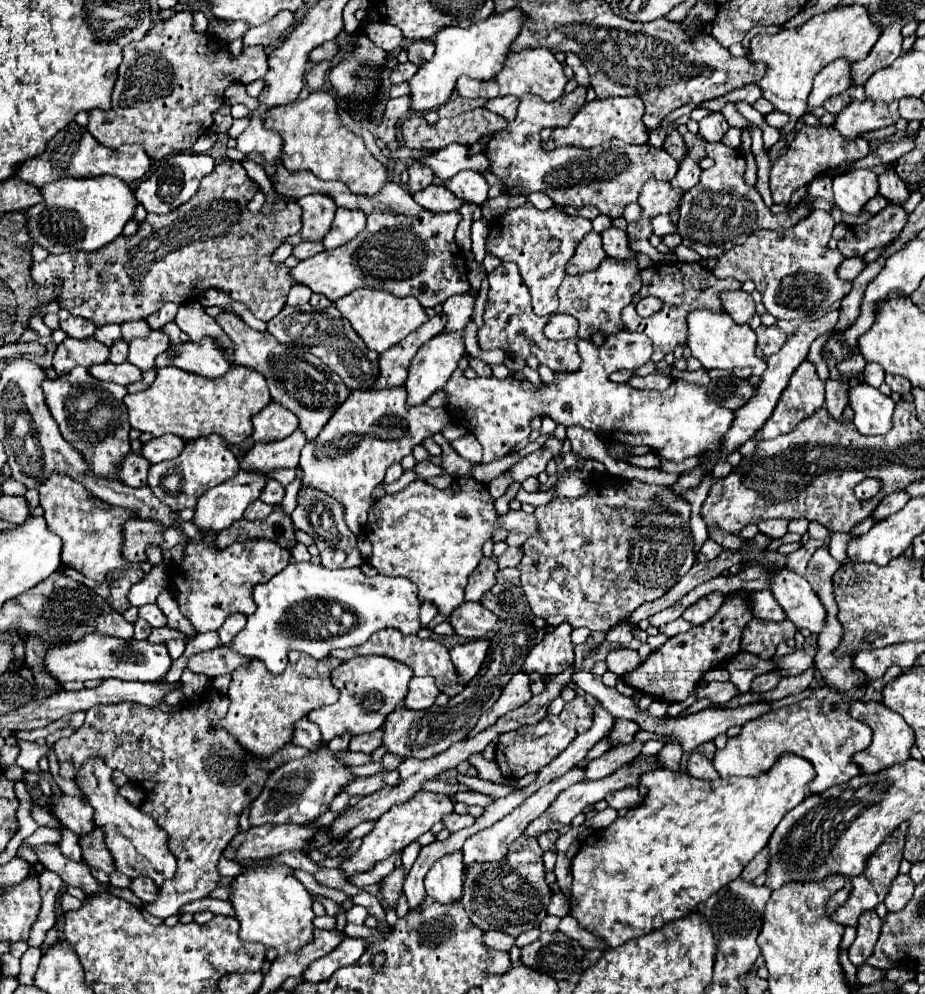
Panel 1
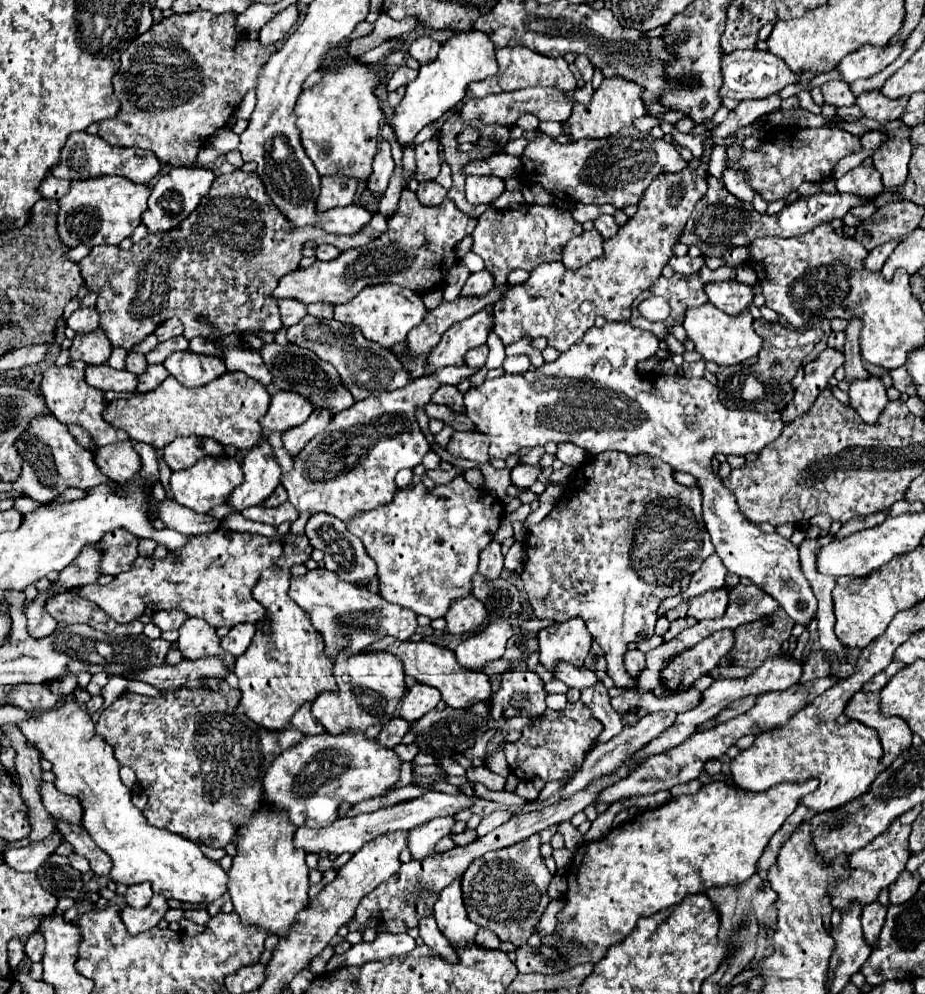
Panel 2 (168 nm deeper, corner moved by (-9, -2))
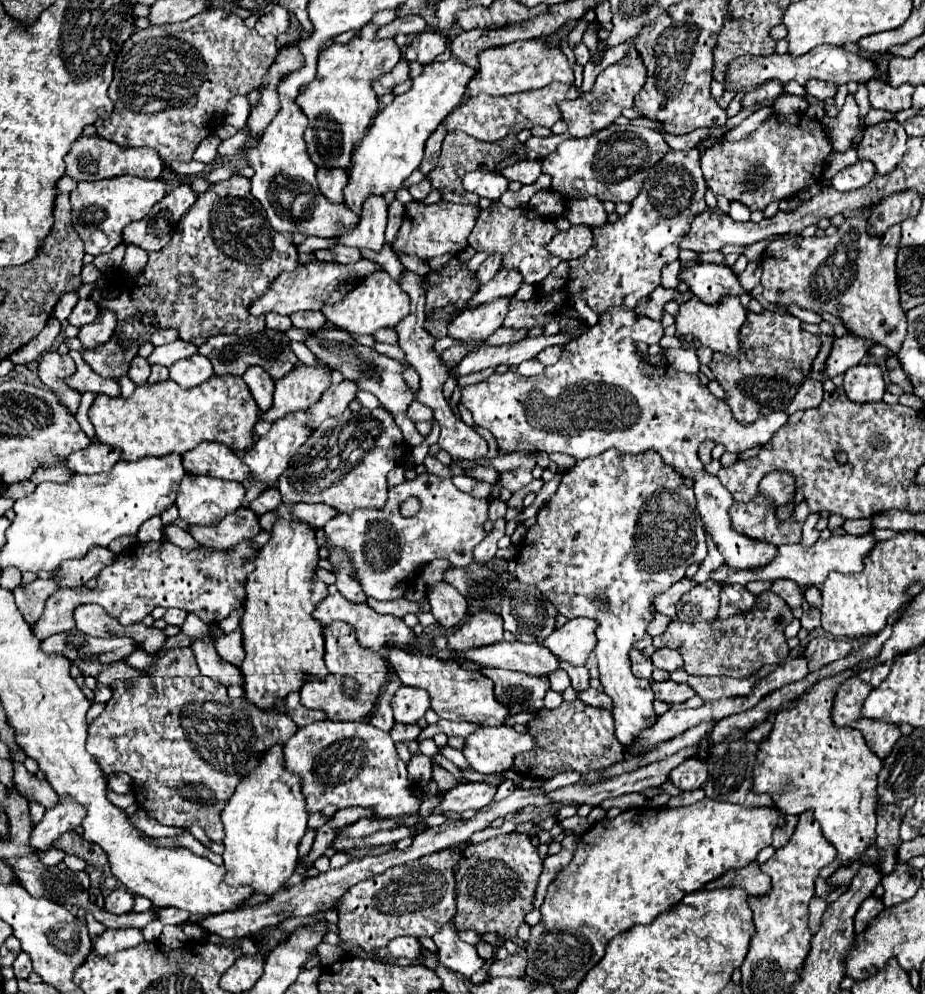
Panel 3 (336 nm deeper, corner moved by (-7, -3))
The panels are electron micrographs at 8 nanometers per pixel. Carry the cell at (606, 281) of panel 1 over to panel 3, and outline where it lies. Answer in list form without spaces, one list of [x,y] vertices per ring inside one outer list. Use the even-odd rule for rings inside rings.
[[[697,148],[683,152],[669,152],[649,168],[641,194],[631,202],[631,210],[615,224],[605,224],[593,230],[593,248],[577,258],[561,262],[543,282],[535,284],[531,300],[509,298],[509,312],[503,320],[505,328],[533,328],[545,326],[567,314],[563,330],[581,330],[583,316],[575,310],[575,300],[581,298],[587,306],[603,314],[613,306],[633,310],[635,304],[651,294],[661,280],[661,268],[679,260],[679,242],[689,232],[689,226],[707,204],[703,194],[707,190]]]

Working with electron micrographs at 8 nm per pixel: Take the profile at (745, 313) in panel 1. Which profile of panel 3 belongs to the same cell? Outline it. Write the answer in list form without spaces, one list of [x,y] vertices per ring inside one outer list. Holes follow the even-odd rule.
[[[699,262],[689,270],[681,270],[679,278],[705,304],[719,304],[725,296],[741,296],[745,292],[733,270],[721,264]],[[701,268],[709,268],[709,272],[701,276]]]

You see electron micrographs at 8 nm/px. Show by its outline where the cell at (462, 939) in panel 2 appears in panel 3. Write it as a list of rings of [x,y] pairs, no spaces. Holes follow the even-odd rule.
[[[447,922],[433,936],[433,942],[437,946],[437,956],[439,956],[441,964],[447,966],[449,970],[461,972],[465,976],[473,976],[485,964],[485,960],[477,954],[475,946],[471,946],[459,938],[459,932],[453,926],[453,922]]]

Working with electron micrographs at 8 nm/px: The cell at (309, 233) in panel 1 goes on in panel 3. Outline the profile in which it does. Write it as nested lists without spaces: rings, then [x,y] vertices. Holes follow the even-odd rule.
[[[321,168],[317,170],[317,180],[323,196],[333,202],[333,204],[343,204],[343,190],[349,184],[349,174],[347,170],[341,168]]]

